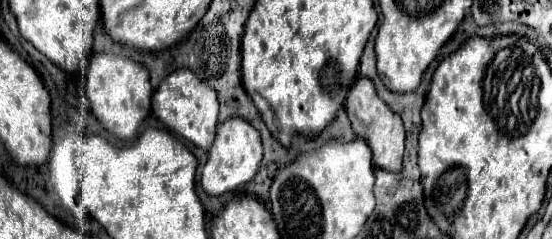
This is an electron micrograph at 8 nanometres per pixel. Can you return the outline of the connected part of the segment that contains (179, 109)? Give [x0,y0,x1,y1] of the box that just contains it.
[152,69,218,151]

